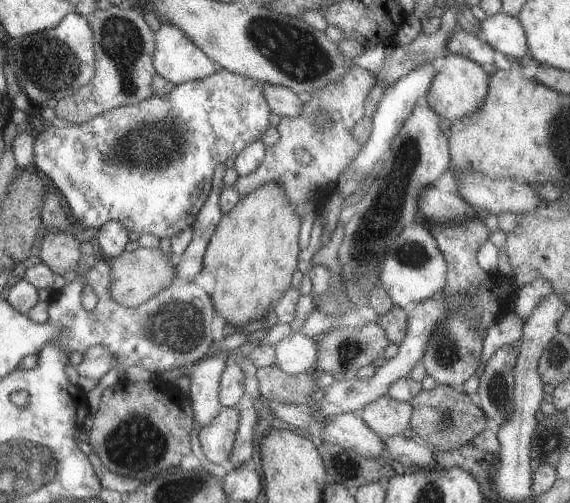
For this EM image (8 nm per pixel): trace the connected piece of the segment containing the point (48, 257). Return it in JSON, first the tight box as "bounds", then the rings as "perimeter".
{"bounds":[38,231,84,278],"perimeter":[[[44,231],[38,256],[55,274],[70,278],[84,255],[81,248],[72,231]]]}

